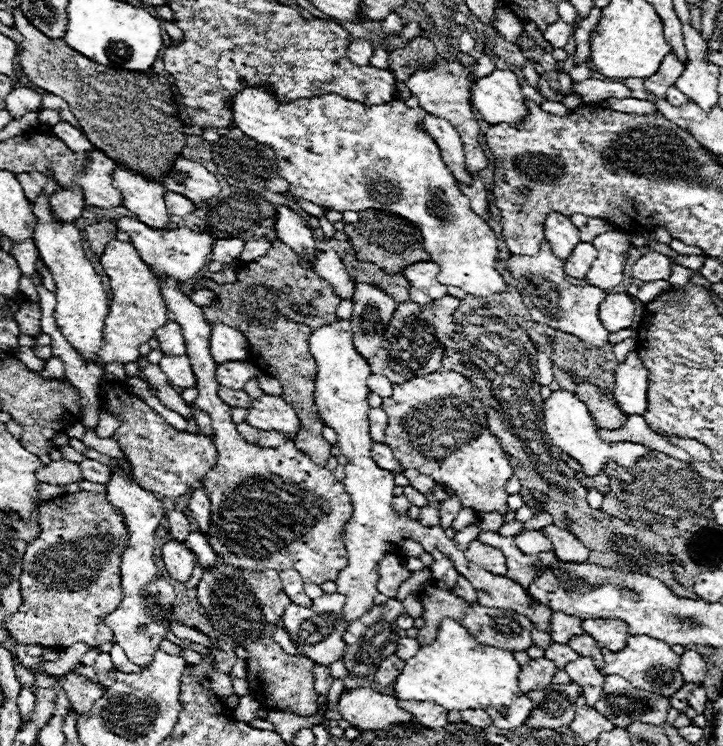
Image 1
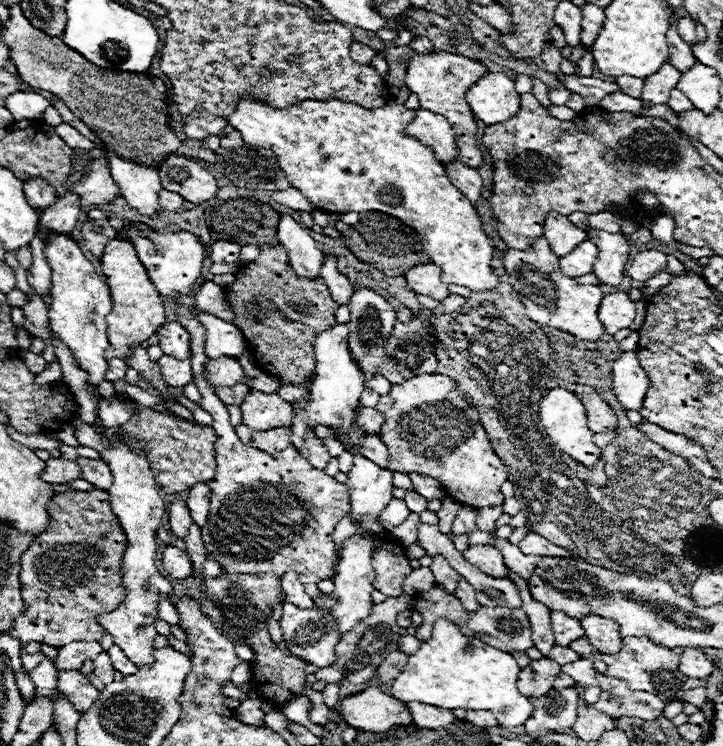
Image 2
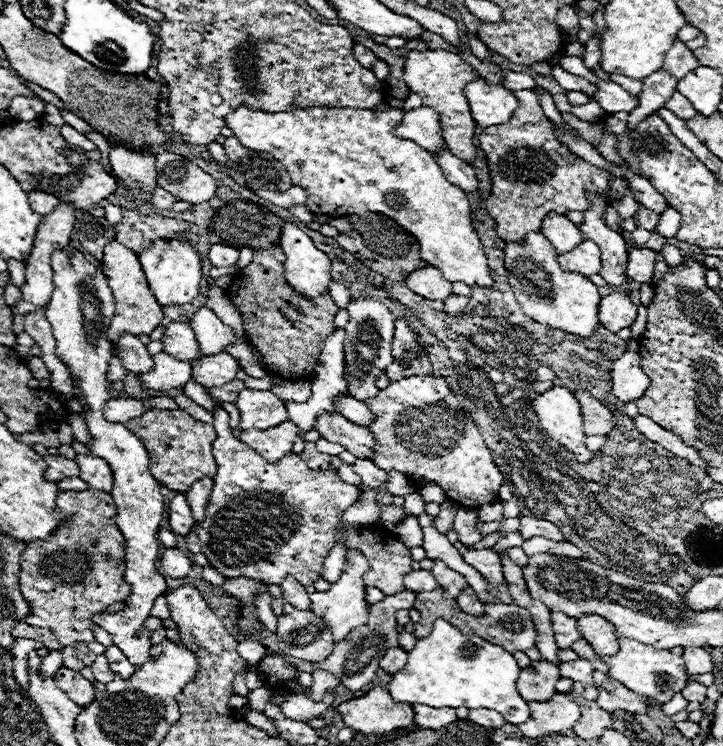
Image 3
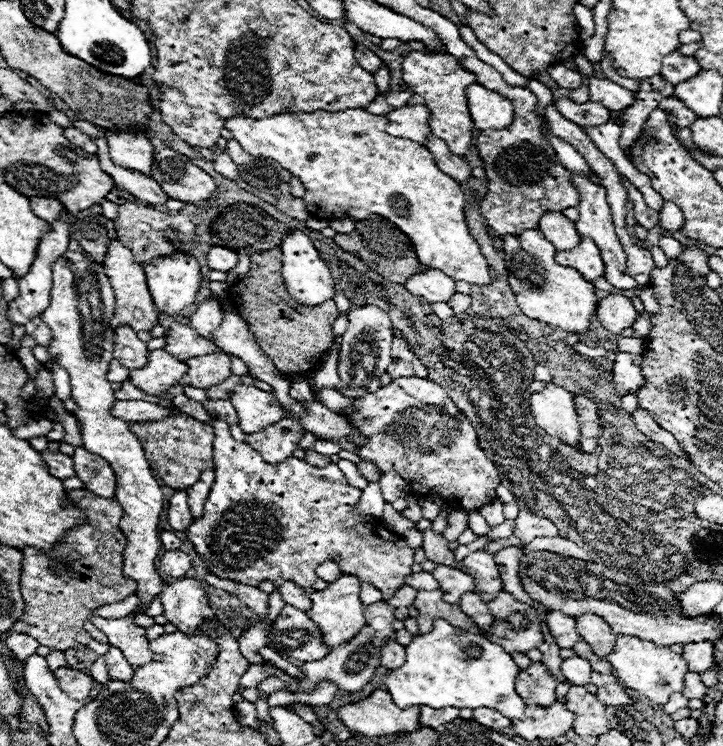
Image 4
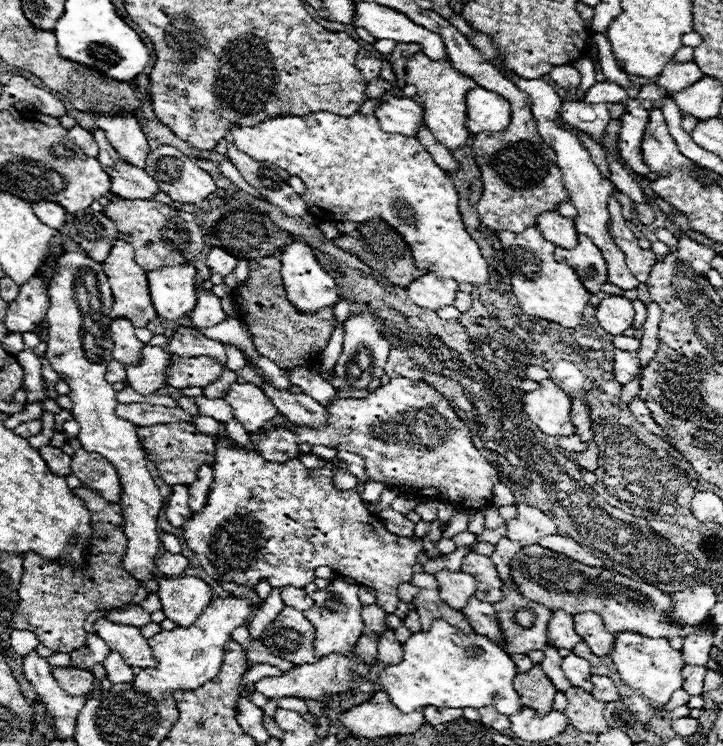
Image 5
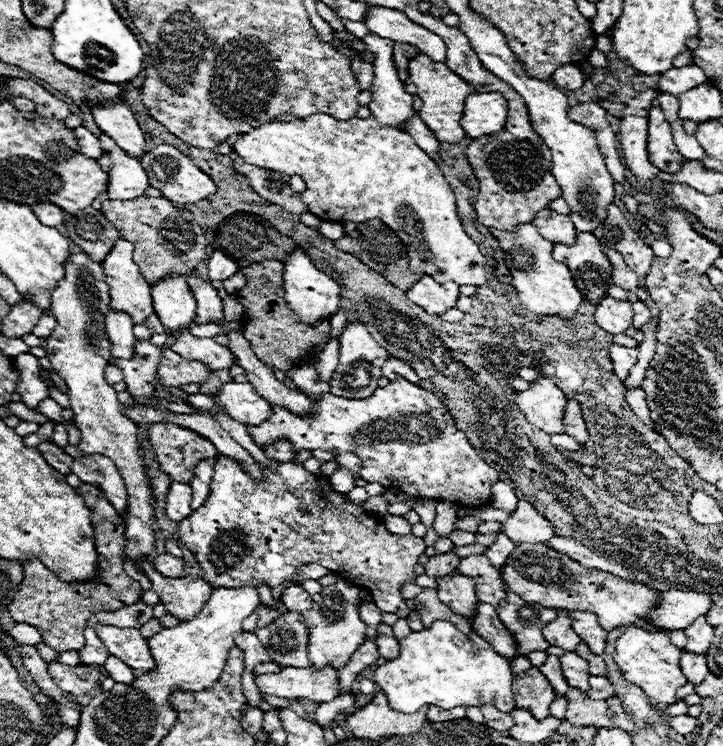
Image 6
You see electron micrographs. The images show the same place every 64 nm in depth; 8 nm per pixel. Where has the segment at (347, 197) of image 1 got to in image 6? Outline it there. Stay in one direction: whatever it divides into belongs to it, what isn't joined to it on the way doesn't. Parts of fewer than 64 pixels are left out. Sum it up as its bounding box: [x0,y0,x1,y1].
[234,114,486,284]

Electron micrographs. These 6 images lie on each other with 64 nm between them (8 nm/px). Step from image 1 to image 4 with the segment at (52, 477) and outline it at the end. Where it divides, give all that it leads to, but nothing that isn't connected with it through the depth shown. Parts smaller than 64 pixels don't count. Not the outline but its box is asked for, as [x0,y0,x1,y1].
[42,450,74,480]

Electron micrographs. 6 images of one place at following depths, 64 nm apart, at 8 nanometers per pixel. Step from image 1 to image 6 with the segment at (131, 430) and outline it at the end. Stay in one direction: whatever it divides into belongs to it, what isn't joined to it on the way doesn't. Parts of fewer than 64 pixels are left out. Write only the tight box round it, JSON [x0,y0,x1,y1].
[148,424,216,480]

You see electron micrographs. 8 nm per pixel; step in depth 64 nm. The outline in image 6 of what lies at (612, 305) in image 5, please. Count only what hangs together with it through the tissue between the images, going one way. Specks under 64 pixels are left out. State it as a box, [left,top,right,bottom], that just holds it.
[594,296,632,334]

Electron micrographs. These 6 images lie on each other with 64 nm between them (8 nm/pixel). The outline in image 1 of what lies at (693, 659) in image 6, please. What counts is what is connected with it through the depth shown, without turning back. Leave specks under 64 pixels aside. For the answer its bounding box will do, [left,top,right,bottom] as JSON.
[686,686,706,714]

